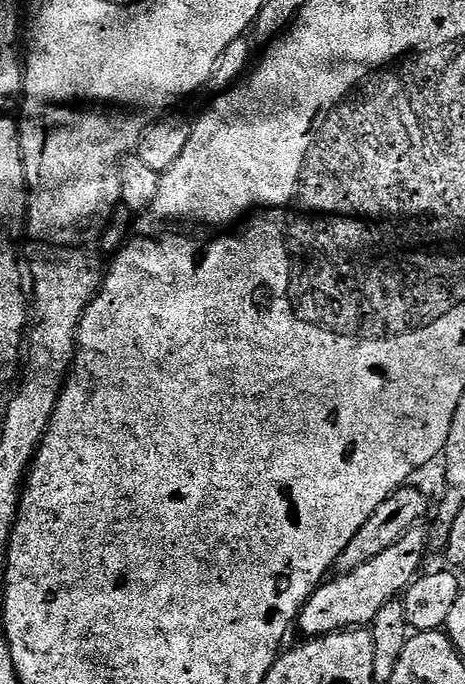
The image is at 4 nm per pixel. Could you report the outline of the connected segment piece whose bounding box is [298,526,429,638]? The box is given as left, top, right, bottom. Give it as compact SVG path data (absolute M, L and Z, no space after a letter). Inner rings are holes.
M420 526L409 529L400 540L394 542L389 549L382 550L376 558L371 558L357 569L325 579L319 588L313 590L312 596L301 608L298 628L300 624L305 637L315 638L371 625L378 610L382 610L386 602L397 599L421 575L424 552L428 551L427 531Z

